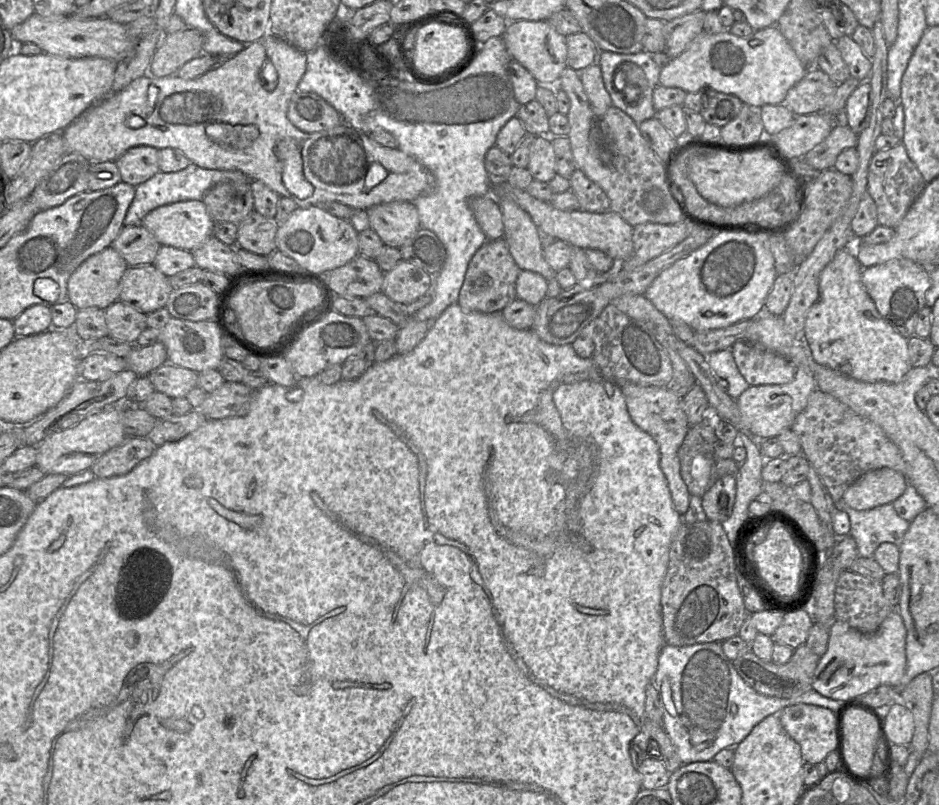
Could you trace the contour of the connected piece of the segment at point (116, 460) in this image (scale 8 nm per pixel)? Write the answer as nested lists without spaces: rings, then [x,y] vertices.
[[[147,437],[127,438],[120,445],[104,453],[90,467],[97,478],[108,478],[130,472],[150,457],[157,446]]]

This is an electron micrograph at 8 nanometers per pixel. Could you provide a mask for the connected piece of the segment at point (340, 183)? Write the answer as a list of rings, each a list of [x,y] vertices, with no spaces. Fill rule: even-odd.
[[[265,35],[262,39],[254,41],[249,47],[243,49],[238,54],[227,59],[220,59],[214,68],[203,74],[202,76],[185,80],[176,74],[166,77],[154,77],[150,74],[141,76],[132,81],[127,87],[115,94],[108,94],[101,101],[97,102],[79,117],[77,117],[68,127],[63,130],[66,153],[79,153],[91,162],[116,161],[127,150],[136,146],[151,146],[156,149],[174,148],[180,150],[191,163],[202,168],[215,170],[241,171],[252,181],[260,180],[267,185],[272,191],[280,197],[292,199],[300,208],[313,206],[317,203],[326,201],[336,201],[356,209],[368,209],[374,205],[394,202],[394,201],[410,201],[422,194],[429,193],[434,187],[433,175],[414,157],[407,155],[398,148],[384,147],[368,136],[368,134],[351,127],[348,124],[323,130],[319,132],[306,133],[295,127],[287,117],[287,109],[292,95],[296,92],[297,86],[302,79],[307,66],[307,52],[304,52],[288,42],[279,39],[273,35]],[[269,59],[275,66],[278,74],[278,83],[276,88],[269,92],[261,85],[260,71],[265,61]]]

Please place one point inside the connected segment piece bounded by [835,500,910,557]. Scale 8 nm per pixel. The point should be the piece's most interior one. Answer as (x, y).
(869, 528)

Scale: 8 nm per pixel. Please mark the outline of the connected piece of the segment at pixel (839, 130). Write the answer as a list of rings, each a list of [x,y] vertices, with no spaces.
[[[834,126],[830,134],[802,158],[817,171],[834,168],[838,155],[847,148],[855,147],[858,135],[847,126]]]

